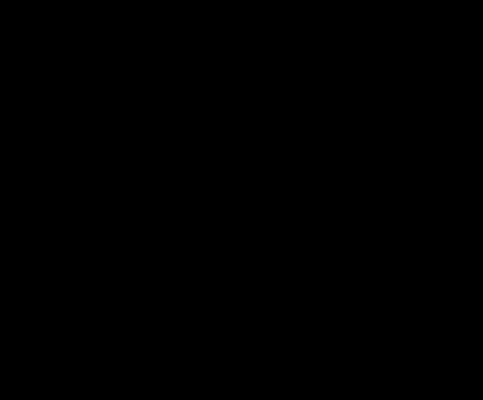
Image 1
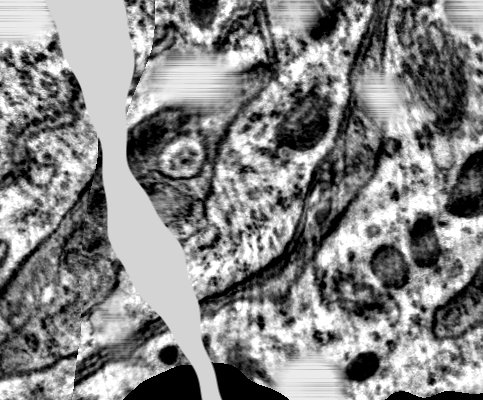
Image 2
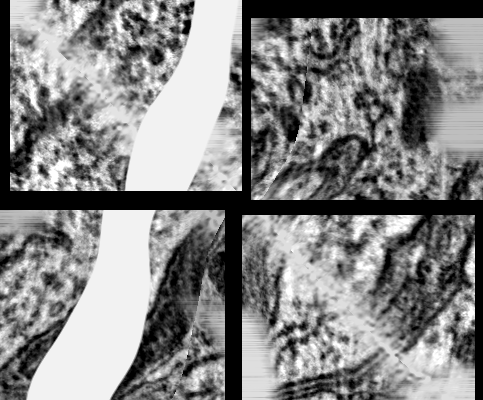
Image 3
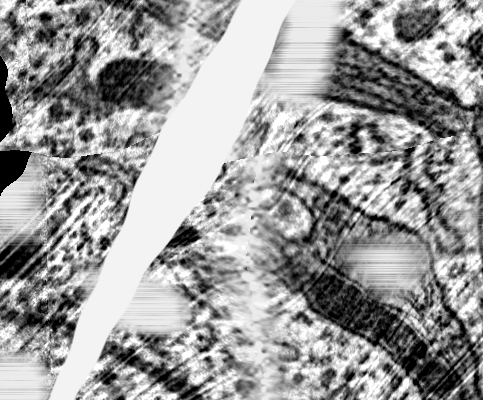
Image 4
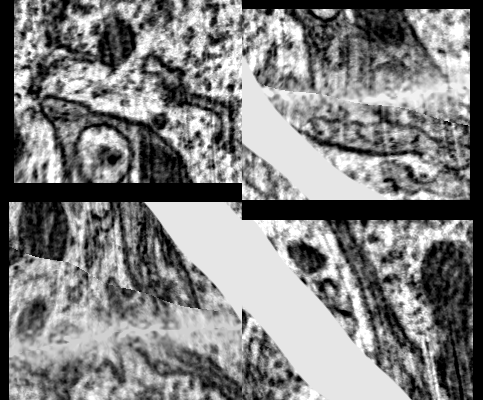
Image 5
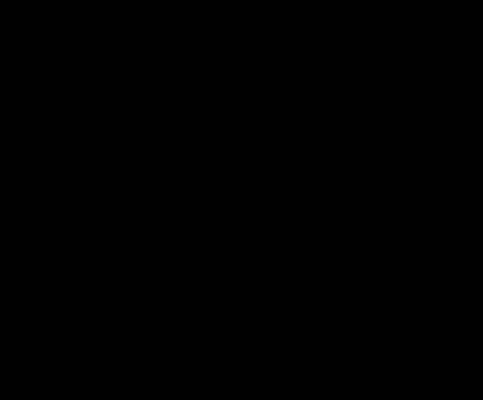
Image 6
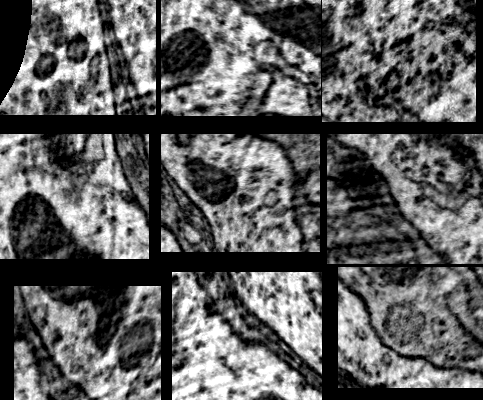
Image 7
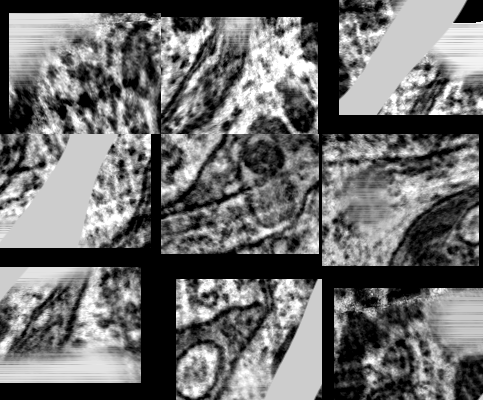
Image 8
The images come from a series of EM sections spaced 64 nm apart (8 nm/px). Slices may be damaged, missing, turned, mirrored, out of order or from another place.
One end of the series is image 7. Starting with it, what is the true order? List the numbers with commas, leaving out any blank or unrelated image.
7, 2, 8, 5, 4, 3

